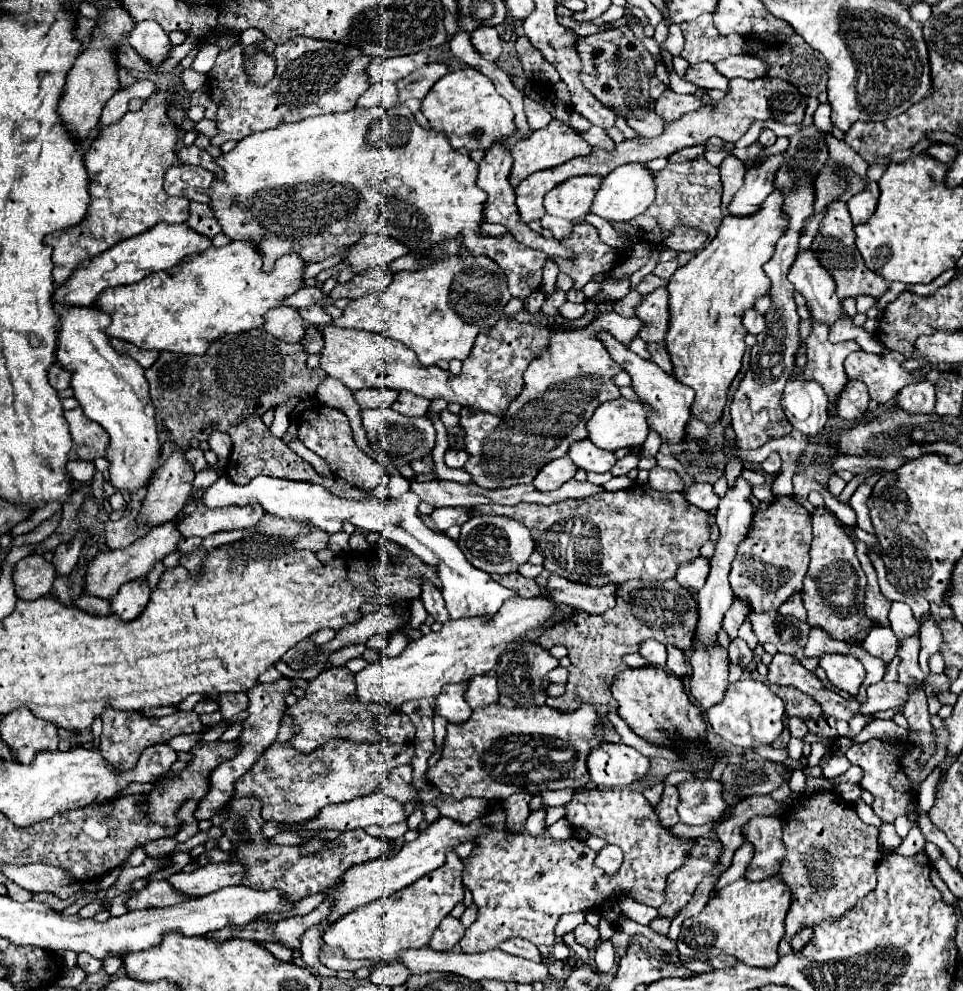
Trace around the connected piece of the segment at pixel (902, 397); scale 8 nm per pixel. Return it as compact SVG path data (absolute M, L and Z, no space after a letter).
M918 381L914 385L906 385L898 395L896 395L896 409L902 409L910 415L916 413L932 413L930 409L934 409L936 403L936 389L932 381Z

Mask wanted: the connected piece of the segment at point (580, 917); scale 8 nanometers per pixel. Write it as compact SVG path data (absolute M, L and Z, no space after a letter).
M578 911L578 913L566 913L556 923L556 931L554 933L556 933L556 937L562 937L562 935L574 931L580 923L584 923L584 913L582 911Z

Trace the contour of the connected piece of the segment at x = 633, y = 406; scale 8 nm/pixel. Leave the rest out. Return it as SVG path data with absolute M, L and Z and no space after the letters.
M624 397L602 403L590 417L588 439L608 451L620 447L640 447L648 435L648 407Z

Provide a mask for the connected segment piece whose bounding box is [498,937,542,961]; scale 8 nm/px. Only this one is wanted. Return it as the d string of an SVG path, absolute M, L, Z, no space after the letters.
M512 937L510 941L502 941L502 945L498 945L500 951L506 951L510 955L516 955L516 957L524 957L524 959L530 959L530 961L540 961L540 951L536 949L536 945L532 945L530 941L526 939L520 939L520 937Z

